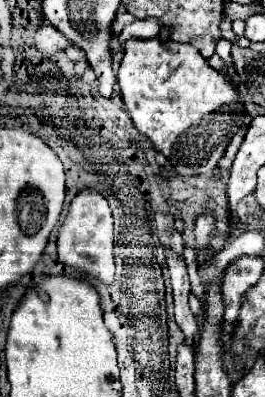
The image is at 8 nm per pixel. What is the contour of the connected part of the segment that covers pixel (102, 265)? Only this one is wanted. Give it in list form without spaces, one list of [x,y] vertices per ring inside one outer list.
[[[84,187],[70,203],[68,217],[58,233],[58,259],[62,265],[84,271],[98,281],[114,283],[114,255],[112,255],[112,213],[104,195],[96,189]]]

